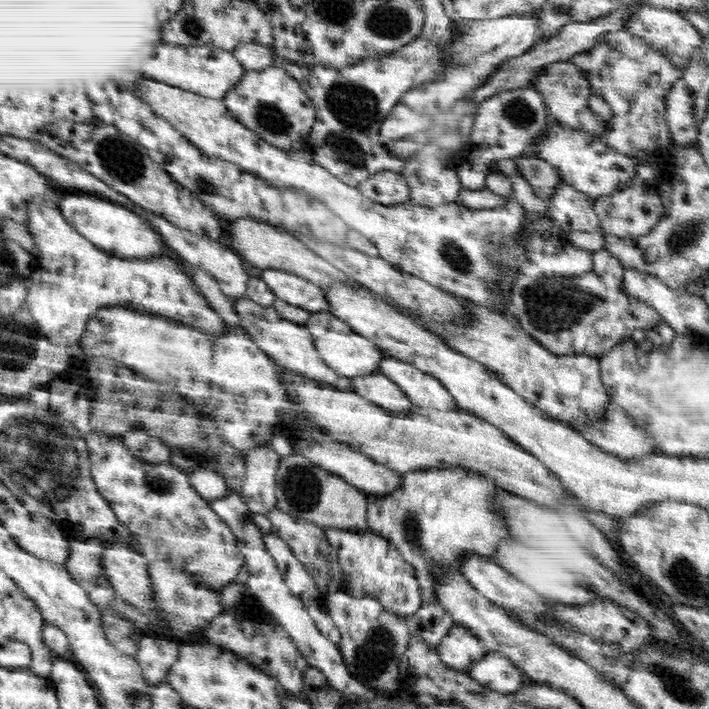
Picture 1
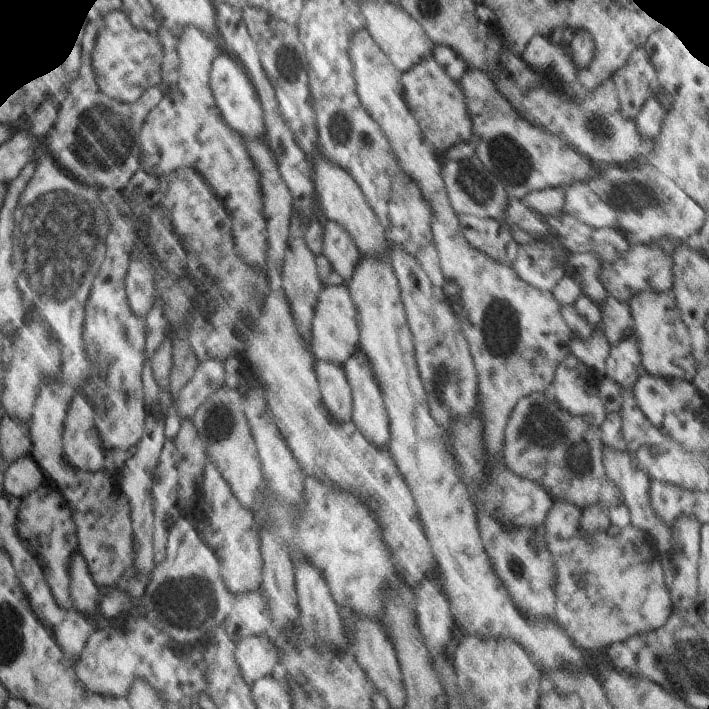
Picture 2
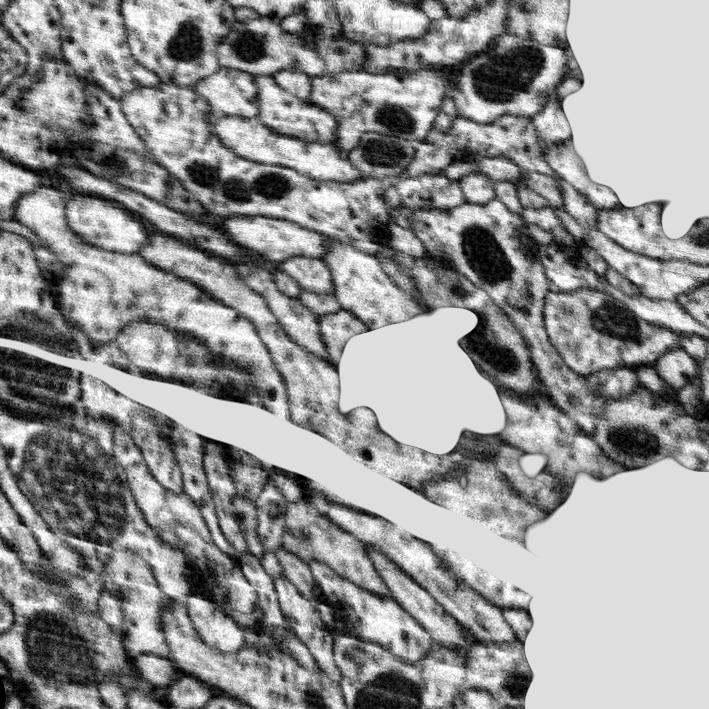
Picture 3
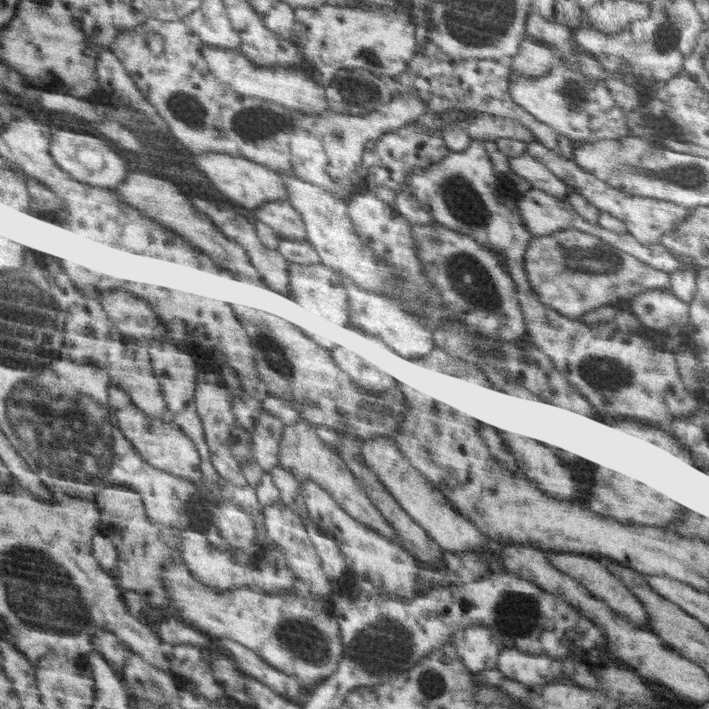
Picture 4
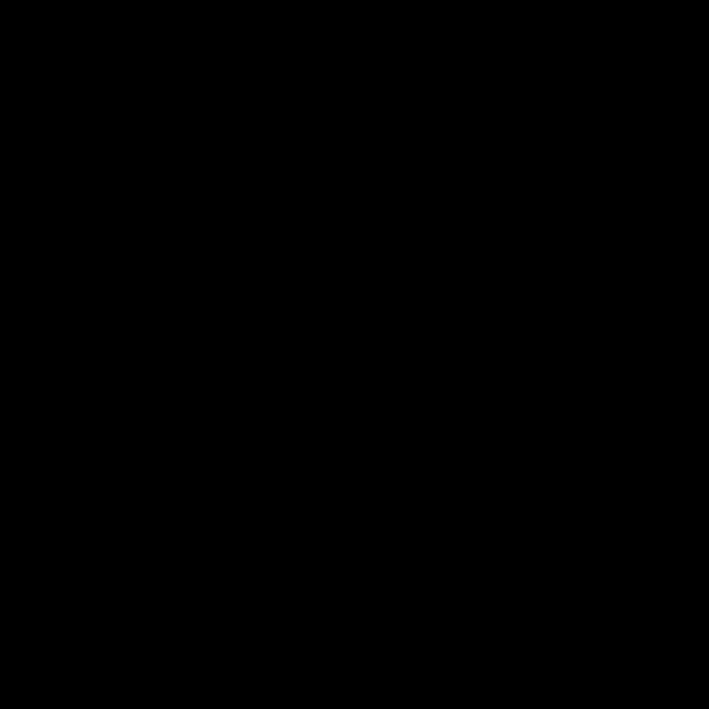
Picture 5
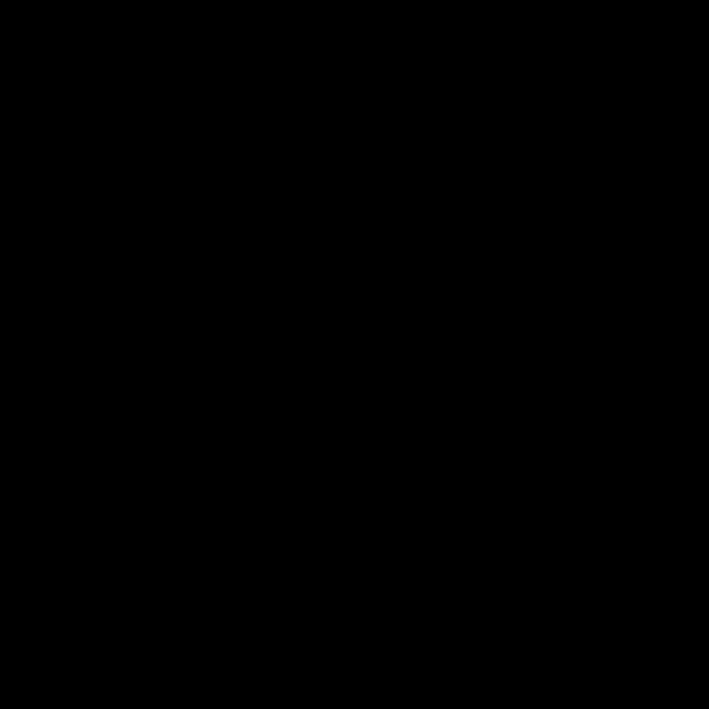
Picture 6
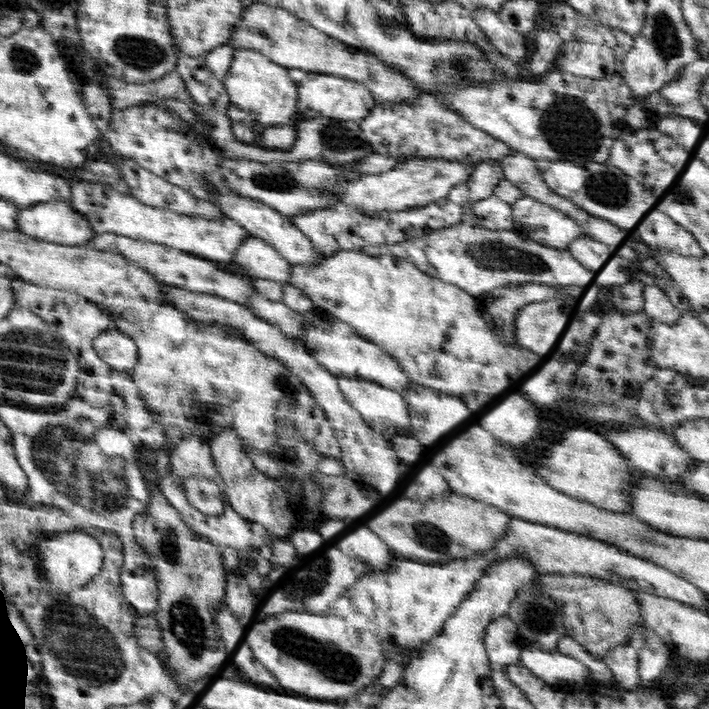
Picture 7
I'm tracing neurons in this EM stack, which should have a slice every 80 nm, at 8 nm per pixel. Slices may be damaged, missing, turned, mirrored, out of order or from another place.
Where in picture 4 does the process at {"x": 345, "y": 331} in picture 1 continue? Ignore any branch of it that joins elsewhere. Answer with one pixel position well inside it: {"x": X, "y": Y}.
{"x": 318, "y": 291}

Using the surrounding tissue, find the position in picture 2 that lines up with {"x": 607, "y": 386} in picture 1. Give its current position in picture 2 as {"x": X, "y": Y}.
{"x": 544, "y": 527}

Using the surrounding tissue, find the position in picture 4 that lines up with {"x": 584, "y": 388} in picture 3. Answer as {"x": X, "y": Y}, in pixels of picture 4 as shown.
{"x": 564, "y": 326}

